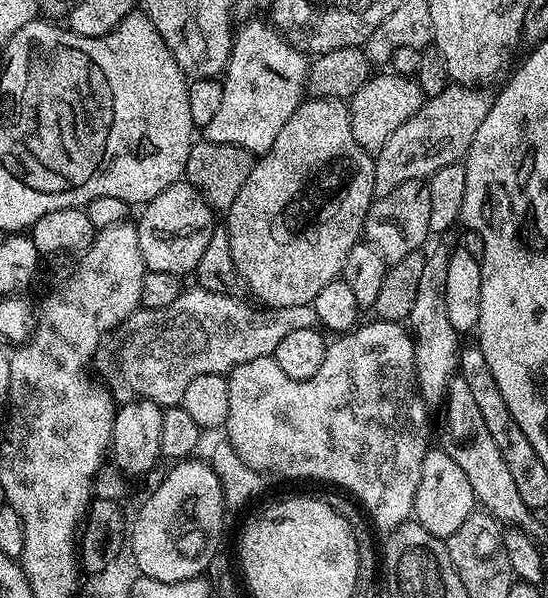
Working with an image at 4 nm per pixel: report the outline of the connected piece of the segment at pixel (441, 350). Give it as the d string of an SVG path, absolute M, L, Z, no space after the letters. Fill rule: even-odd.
M439 237L435 244L423 251L425 269L421 269L421 278L417 284L417 297L413 301L413 309L409 320L411 338L415 341L415 372L419 381L419 392L427 402L428 408L435 409L444 400L444 390L447 382L456 376L459 365L459 348L461 346L460 332L453 329L449 321L449 313L445 309L445 269L449 265L452 244L447 244L446 238Z

